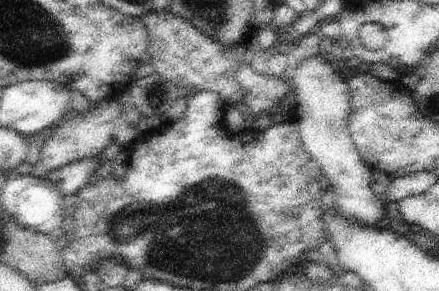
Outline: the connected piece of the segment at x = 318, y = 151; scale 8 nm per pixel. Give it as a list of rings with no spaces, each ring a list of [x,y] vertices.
[[[321,56],[304,59],[296,69],[296,93],[292,115],[296,119],[303,147],[320,167],[321,175],[326,175],[334,189],[335,211],[344,220],[376,226],[381,224],[382,196],[371,187],[372,170],[360,158],[349,133],[351,115],[351,90],[347,83],[347,73],[339,63],[323,61]]]

